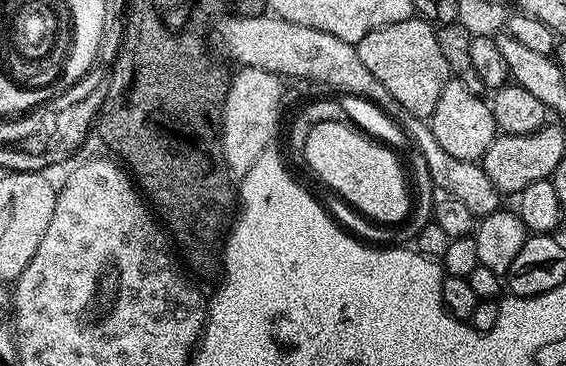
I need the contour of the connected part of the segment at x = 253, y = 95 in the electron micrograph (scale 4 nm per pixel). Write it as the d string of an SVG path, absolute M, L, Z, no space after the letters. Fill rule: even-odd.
M242 67L230 79L228 95L222 112L222 154L226 160L226 168L235 178L245 177L247 171L262 158L262 154L271 148L270 140L278 129L278 116L282 113L282 85L283 78L269 69L252 69Z

